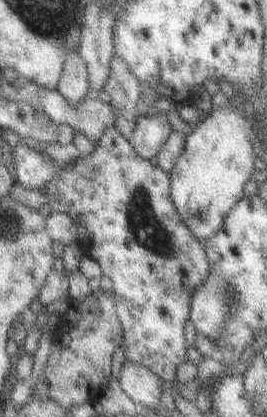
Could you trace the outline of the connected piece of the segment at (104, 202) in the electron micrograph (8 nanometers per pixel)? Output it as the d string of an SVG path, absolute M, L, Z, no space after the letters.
M108 126L101 137L94 144L92 152L87 156L77 157L64 165L54 164L54 176L46 181L45 187L41 187L41 192L47 194L47 205L49 211L64 213L71 219L76 229L76 239L87 245L87 255L97 263L100 267L100 272L103 277L107 277L111 281L112 294L114 297L114 312L122 329L120 339L120 347L125 350L125 360L131 363L140 363L143 367L152 371L162 382L172 382L176 373L176 367L183 362L186 362L187 353L185 352L185 338L183 338L183 325L188 320L188 309L190 306L191 295L195 288L203 281L209 273L204 249L202 244L195 241L195 238L189 233L189 230L184 227L183 222L177 215L177 210L173 206L170 199L170 177L168 172L159 169L157 166L151 165L149 160L139 157L130 147L130 143L119 135L113 127Z

